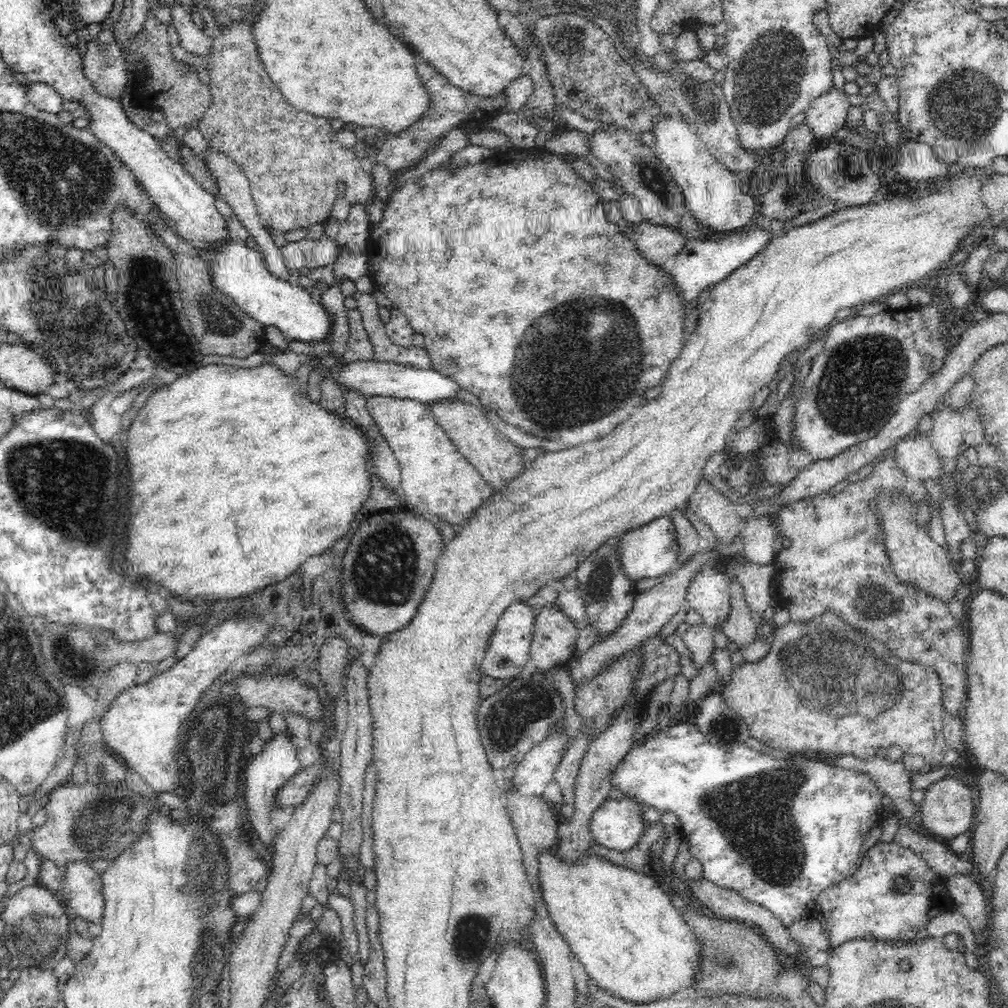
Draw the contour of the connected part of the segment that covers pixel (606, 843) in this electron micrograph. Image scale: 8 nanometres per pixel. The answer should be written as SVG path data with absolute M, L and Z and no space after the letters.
M608 798L600 804L600 808L592 815L589 829L594 840L606 848L620 852L629 851L630 849L635 850L644 828L641 816L640 807L633 799L624 798L616 801Z

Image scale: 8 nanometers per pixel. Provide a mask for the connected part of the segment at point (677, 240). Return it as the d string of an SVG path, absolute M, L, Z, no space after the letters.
M642 220L634 226L632 234L637 252L654 266L664 269L664 262L677 255L687 241L688 236L665 224L650 224Z

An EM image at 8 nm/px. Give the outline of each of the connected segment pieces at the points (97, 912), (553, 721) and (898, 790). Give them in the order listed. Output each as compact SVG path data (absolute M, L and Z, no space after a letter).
M72 862L67 865L62 880L63 891L57 894L62 904L87 922L102 924L105 902L100 874L88 862Z
M535 671L526 679L510 680L508 686L484 699L476 710L476 723L492 770L508 768L511 763L522 761L534 746L557 727L557 722L564 719L565 707L560 693L552 690L546 673L542 671Z
M838 755L831 759L834 767L855 770L870 776L883 796L890 796L894 803L895 816L902 815L901 822L905 824L905 820L912 820L918 816L919 805L914 805L910 799L912 773L905 770L903 758L904 755L897 762L882 757L862 760L851 755Z

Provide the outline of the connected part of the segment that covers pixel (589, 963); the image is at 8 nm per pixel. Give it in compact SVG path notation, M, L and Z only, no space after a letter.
M552 846L542 849L538 855L537 861L537 879L539 880L542 899L546 902L551 921L563 939L569 944L572 957L576 957L582 962L585 972L590 976L592 983L595 986L607 990L620 999L636 1004L651 1003L670 995L671 998L679 997L680 994L686 993L690 988L693 988L697 981L697 972L699 971L700 961L704 958L701 953L702 945L698 942L698 939L694 934L692 934L690 927L684 922L679 909L670 901L664 886L658 884L651 876L642 875L629 868L618 866L617 864L612 863L612 861L608 861L608 859L602 859L602 857L594 855L594 853L582 855L573 863L569 862L568 864L562 862L558 858L557 849L555 846Z

